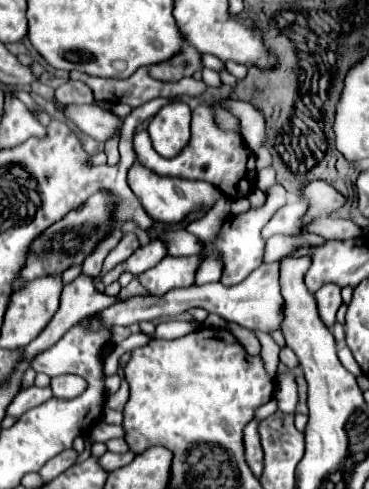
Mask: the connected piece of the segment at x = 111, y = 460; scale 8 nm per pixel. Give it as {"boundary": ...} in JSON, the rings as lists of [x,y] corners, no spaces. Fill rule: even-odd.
{"boundary":[[[105,453],[103,457],[99,457],[99,465],[105,469],[105,471],[115,471],[115,469],[119,469],[119,467],[125,467],[129,461],[133,461],[133,453],[123,453],[123,455],[117,455],[117,453]]]}

